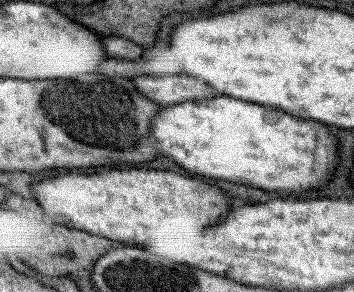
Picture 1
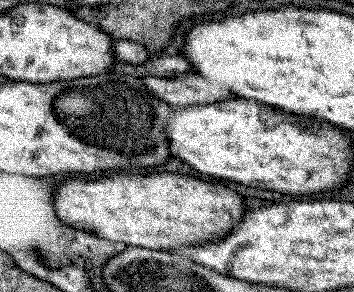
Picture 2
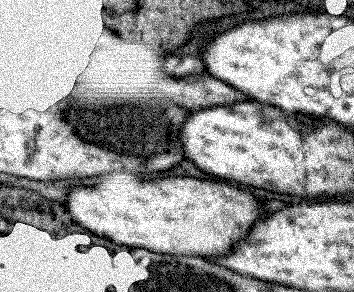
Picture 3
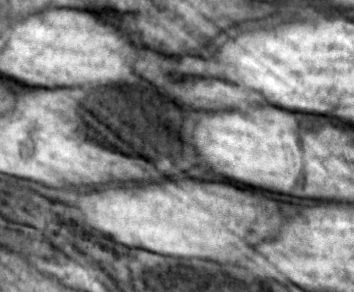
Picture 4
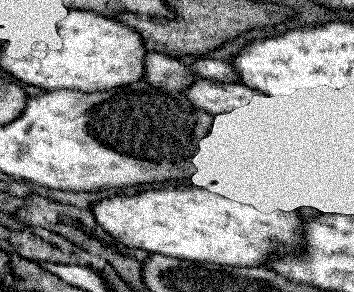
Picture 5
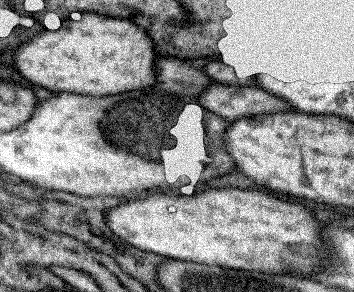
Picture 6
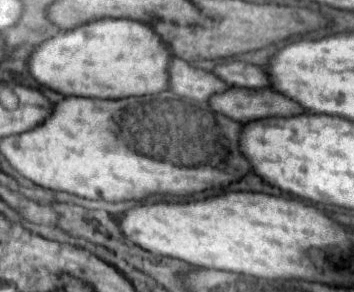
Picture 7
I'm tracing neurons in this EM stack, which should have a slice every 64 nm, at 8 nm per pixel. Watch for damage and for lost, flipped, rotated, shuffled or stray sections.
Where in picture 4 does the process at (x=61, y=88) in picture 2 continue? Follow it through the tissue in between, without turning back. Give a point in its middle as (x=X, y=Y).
(x=129, y=131)

